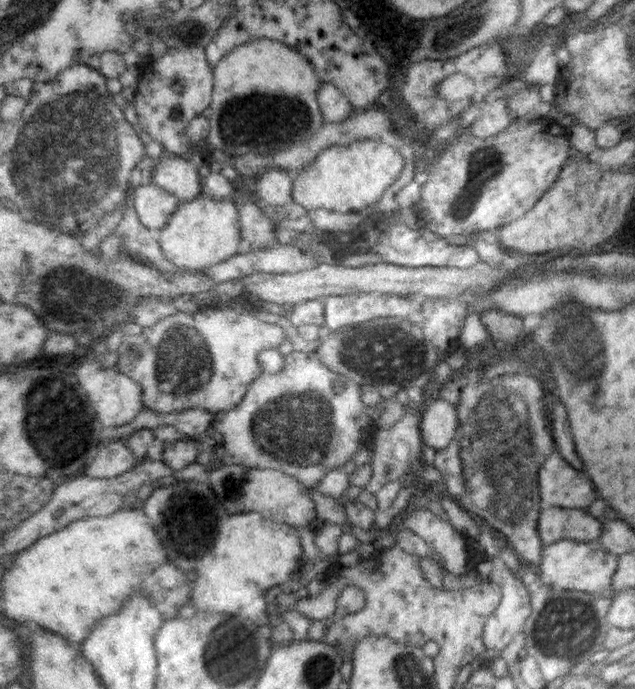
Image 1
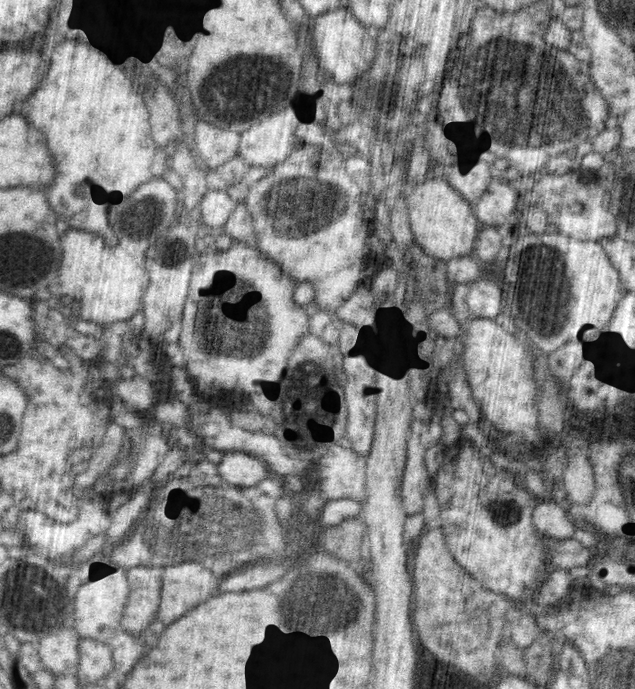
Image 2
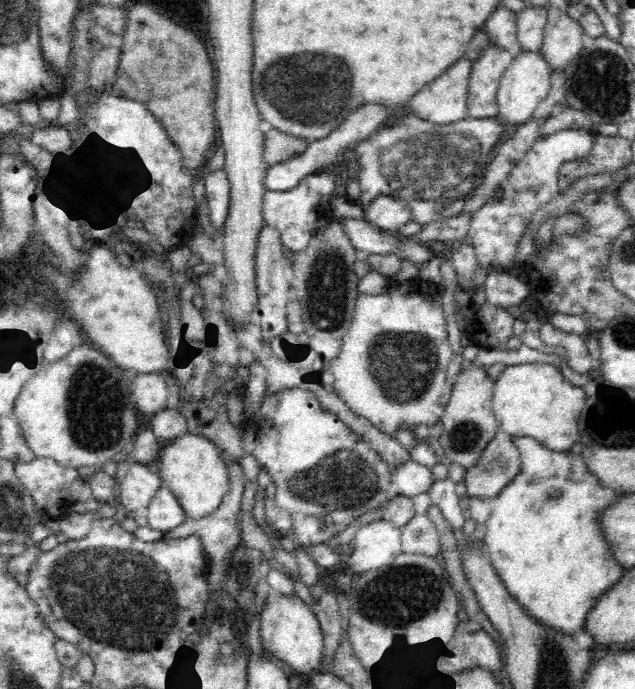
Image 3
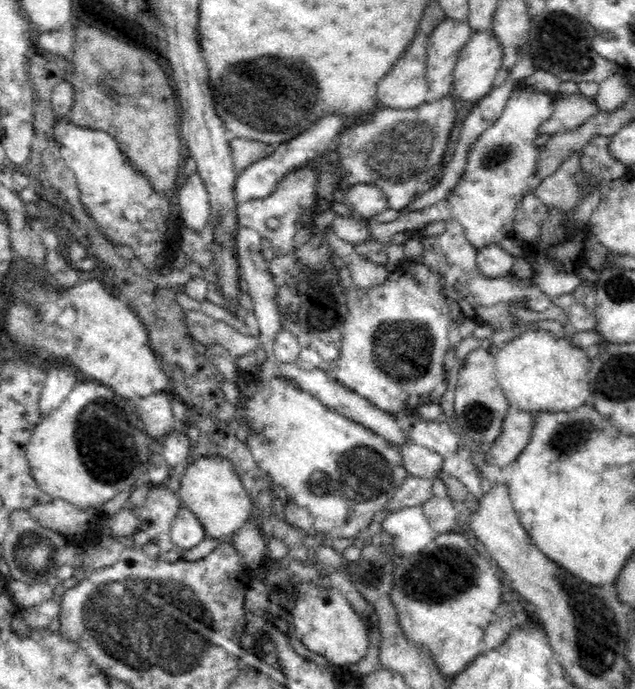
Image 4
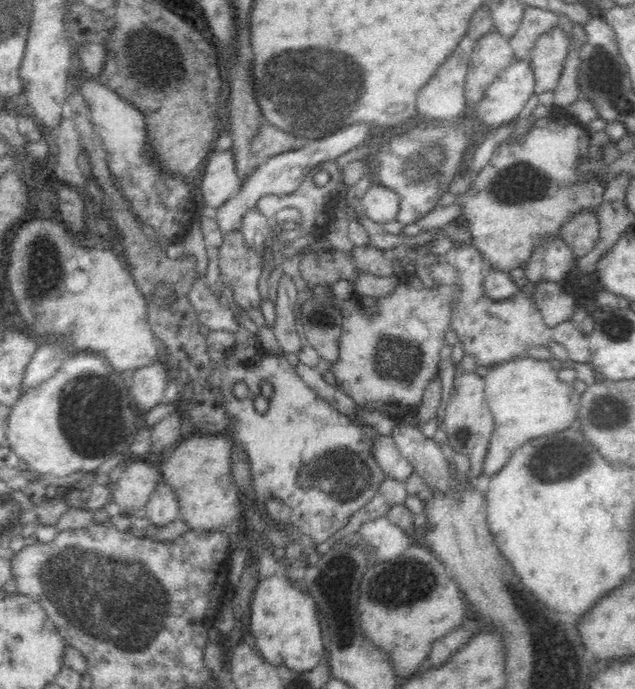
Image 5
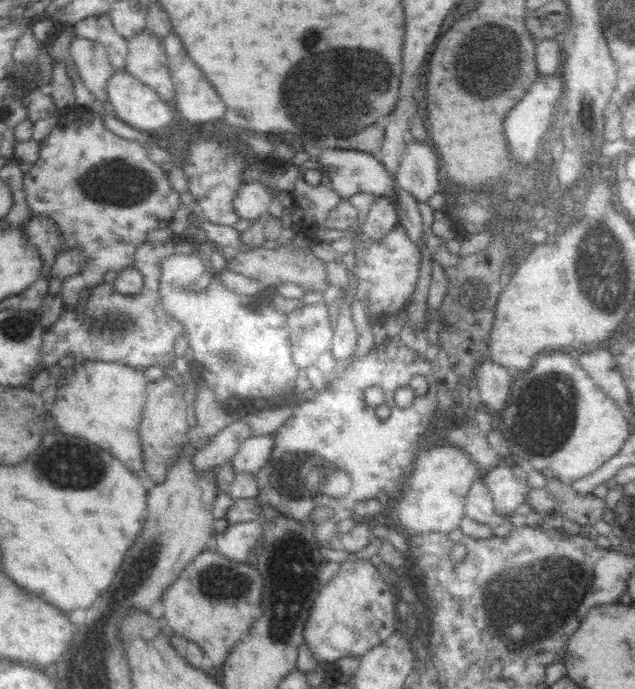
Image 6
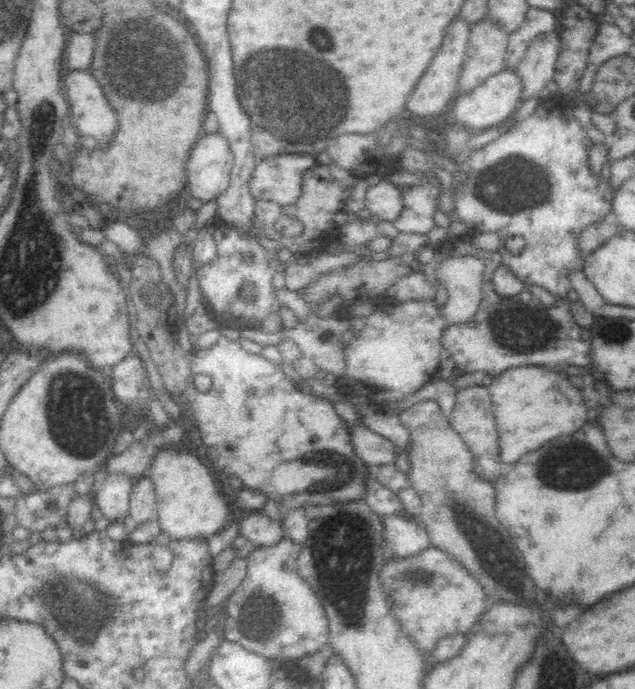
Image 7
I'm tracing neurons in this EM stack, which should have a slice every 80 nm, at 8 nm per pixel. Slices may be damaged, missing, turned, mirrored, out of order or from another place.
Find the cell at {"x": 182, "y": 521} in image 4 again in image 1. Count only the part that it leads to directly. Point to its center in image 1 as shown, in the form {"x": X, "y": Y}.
{"x": 153, "y": 206}

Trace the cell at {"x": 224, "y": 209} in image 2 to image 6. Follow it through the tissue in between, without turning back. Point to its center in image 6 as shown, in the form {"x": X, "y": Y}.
{"x": 254, "y": 452}

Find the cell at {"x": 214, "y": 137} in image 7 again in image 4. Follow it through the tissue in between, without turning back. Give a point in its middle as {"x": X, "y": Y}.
{"x": 195, "y": 205}

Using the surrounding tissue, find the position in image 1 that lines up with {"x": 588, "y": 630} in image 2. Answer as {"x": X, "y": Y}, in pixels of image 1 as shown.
{"x": 607, "y": 77}

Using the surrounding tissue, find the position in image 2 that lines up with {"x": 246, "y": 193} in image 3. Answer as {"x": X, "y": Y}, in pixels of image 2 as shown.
{"x": 386, "y": 497}

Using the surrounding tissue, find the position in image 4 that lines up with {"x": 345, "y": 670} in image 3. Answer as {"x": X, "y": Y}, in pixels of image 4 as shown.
{"x": 392, "y": 663}

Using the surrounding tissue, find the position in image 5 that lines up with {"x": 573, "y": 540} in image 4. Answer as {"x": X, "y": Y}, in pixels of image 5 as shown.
{"x": 546, "y": 573}

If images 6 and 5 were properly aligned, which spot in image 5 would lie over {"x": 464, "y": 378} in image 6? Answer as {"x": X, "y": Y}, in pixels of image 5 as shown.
{"x": 175, "y": 374}

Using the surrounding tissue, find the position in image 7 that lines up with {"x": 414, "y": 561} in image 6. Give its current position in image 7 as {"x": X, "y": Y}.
{"x": 209, "y": 563}

